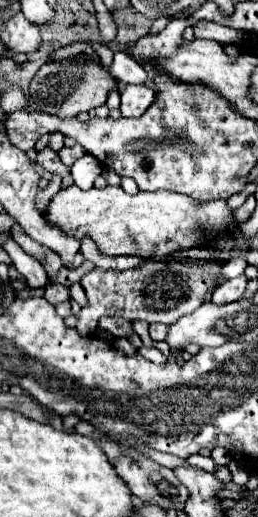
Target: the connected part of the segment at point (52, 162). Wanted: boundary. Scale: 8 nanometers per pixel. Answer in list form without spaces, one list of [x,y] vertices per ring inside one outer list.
[[[46,146],[46,148],[42,148],[42,150],[38,152],[36,162],[38,162],[38,164],[42,164],[42,166],[44,166],[48,172],[52,172],[52,174],[66,176],[66,174],[70,172],[70,168],[62,164],[62,160],[60,160],[58,152],[54,152],[54,150],[52,150],[52,148],[48,148],[48,146]]]

